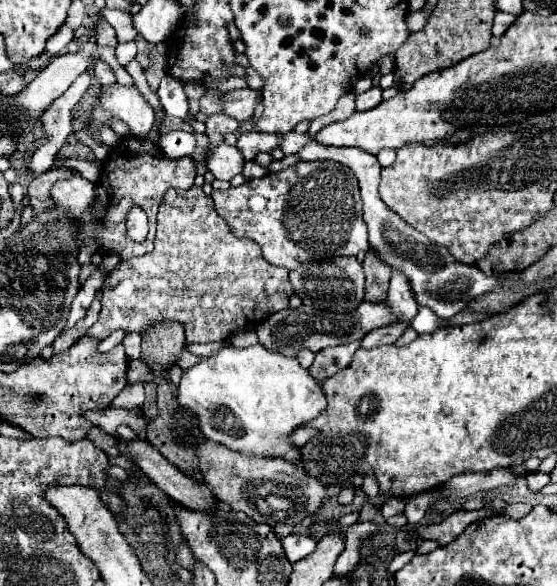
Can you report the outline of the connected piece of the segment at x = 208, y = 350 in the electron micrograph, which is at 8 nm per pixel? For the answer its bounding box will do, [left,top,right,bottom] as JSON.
[189,341,229,357]

